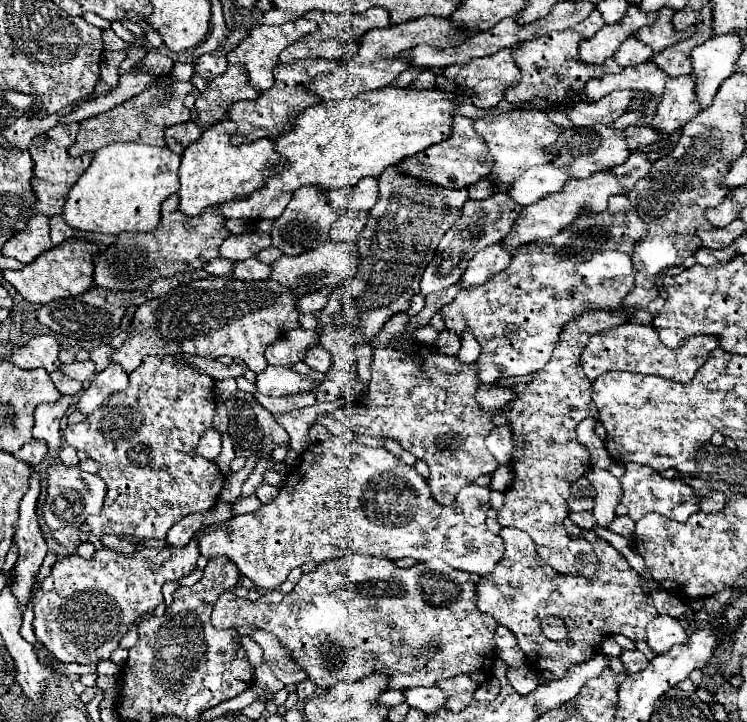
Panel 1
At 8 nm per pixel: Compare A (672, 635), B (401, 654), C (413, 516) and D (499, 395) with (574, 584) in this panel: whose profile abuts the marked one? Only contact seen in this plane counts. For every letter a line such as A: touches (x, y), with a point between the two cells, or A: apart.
A: touches (647, 626)
B: touches (483, 612)
C: touches (502, 557)
D: apart

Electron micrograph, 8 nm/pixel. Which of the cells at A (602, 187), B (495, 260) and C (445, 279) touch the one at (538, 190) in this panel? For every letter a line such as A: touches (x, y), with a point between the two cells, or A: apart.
A: touches (549, 193)
B: apart
C: touches (514, 199)

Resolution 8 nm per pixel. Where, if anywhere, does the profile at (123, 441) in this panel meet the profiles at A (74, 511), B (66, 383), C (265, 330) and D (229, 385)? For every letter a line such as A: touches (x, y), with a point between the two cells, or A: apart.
A: touches (104, 497)
B: apart
C: touches (151, 354)
D: touches (213, 391)

